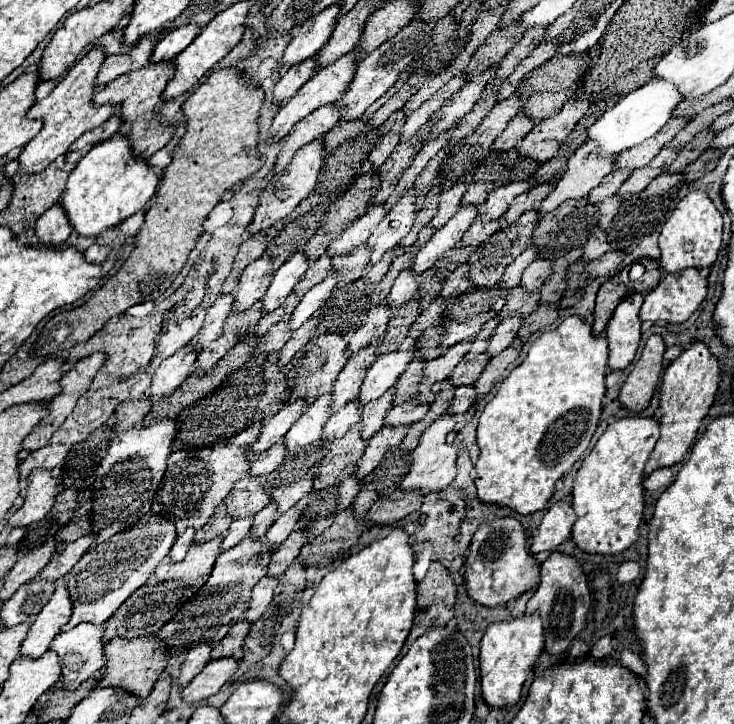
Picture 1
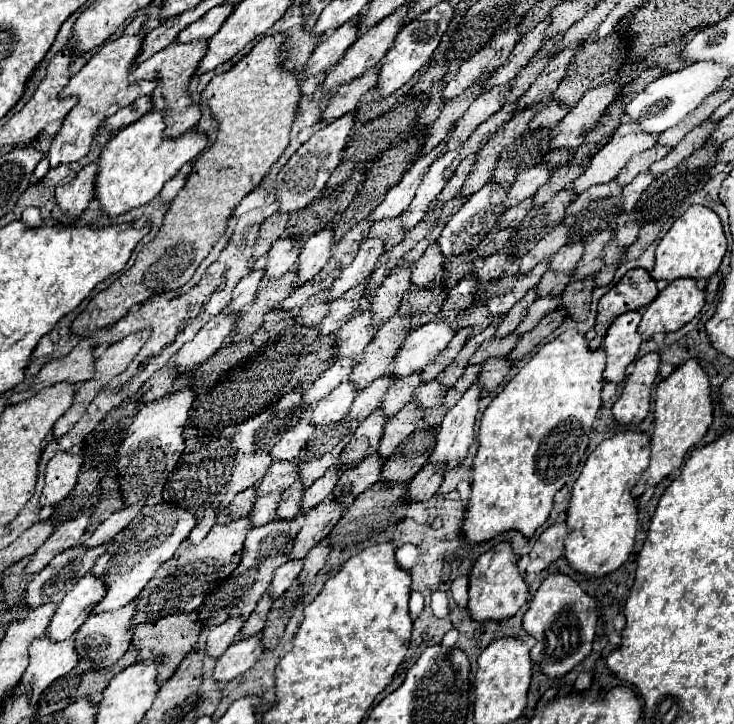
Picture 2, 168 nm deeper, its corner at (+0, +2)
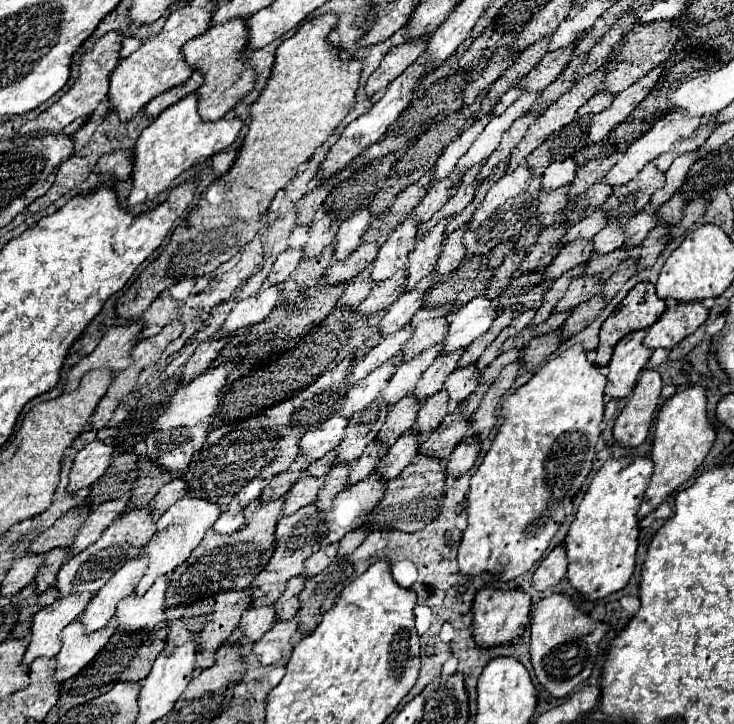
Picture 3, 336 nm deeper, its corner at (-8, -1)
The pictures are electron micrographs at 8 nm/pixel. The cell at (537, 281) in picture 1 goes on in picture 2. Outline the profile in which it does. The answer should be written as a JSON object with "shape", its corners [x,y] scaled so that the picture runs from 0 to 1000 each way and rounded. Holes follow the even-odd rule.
{"shape":[[[781,333],[775,338],[770,338],[767,344],[762,344],[762,349],[756,349],[751,355],[751,372],[753,374],[781,374],[789,363],[789,358],[794,355],[797,347],[797,336],[794,333]]]}

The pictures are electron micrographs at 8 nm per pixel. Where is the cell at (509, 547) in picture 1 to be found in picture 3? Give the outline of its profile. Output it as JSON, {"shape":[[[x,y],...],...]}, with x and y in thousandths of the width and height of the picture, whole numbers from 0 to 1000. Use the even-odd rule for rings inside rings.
{"shape":[[[658,809],[644,831],[644,881],[653,892],[680,892],[699,887],[715,873],[723,848],[723,823],[710,812],[680,815],[672,809]]]}

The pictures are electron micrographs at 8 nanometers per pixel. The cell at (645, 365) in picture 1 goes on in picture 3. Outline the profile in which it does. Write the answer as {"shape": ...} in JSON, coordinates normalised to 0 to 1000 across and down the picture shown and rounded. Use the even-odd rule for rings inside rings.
{"shape":[[[876,511],[868,533],[854,552],[851,564],[838,580],[835,602],[849,616],[871,616],[879,610],[884,591],[890,586],[890,572],[895,566],[901,547],[901,519],[895,511]]]}

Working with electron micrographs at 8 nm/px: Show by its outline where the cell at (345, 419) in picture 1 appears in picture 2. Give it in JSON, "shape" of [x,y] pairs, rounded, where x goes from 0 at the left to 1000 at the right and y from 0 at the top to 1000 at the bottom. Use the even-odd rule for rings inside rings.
{"shape":[[[525,515],[525,518],[516,521],[516,523],[511,523],[500,537],[495,537],[495,540],[484,548],[481,562],[478,562],[478,568],[475,568],[475,576],[486,579],[486,581],[500,579],[514,562],[519,562],[522,546],[525,546],[525,540],[527,540],[535,529],[538,529],[538,523],[535,523],[530,515]]]}

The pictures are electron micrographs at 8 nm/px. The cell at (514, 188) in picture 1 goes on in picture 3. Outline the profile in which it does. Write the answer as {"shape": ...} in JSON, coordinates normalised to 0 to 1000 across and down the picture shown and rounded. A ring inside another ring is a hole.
{"shape":[[[778,218],[767,224],[751,224],[748,232],[737,240],[737,265],[751,265],[775,254],[783,243],[783,232],[786,229]]]}

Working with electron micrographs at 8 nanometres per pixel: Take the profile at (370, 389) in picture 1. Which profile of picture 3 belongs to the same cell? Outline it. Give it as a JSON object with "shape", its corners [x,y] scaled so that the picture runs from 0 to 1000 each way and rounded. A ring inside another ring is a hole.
{"shape":[[[661,409],[644,412],[623,434],[614,436],[609,464],[604,467],[601,489],[636,481],[647,467],[661,461],[677,436],[677,425]]]}

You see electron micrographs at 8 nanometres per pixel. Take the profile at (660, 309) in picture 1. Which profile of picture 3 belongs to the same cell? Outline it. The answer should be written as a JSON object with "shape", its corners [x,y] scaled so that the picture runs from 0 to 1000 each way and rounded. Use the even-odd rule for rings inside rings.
{"shape":[[[922,417],[920,423],[911,423],[881,456],[876,475],[884,481],[917,481],[944,461],[963,436],[966,428],[955,417]]]}

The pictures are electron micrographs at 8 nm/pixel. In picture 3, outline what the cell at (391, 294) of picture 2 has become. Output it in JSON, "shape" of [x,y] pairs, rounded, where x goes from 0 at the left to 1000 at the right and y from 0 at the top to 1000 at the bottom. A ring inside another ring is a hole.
{"shape":[[[604,301],[590,318],[579,323],[579,329],[568,331],[563,348],[557,351],[554,359],[554,392],[552,401],[563,401],[574,384],[584,381],[595,365],[595,356],[601,351],[601,331],[604,331],[604,318],[612,309],[614,301]]]}

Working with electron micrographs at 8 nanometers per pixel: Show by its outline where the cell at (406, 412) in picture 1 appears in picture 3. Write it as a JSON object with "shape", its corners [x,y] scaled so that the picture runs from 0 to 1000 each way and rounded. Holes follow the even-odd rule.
{"shape":[[[647,503],[636,506],[636,508],[623,508],[609,525],[604,539],[612,544],[612,550],[617,555],[631,555],[653,530],[653,514],[647,511]]]}

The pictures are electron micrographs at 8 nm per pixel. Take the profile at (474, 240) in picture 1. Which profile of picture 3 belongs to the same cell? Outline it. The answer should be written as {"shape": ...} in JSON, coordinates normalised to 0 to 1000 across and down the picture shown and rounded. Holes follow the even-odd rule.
{"shape":[[[767,257],[759,265],[740,268],[734,273],[734,285],[732,285],[732,304],[734,304],[734,309],[740,315],[743,312],[751,312],[756,296],[764,293],[770,287],[770,282],[772,282],[772,257]]]}

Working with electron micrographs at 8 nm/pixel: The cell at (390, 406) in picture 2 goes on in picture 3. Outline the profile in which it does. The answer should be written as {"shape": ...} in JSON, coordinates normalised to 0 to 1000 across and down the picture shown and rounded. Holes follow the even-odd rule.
{"shape":[[[631,483],[593,494],[593,500],[576,514],[574,525],[568,528],[568,533],[565,533],[565,539],[563,539],[560,544],[563,544],[571,555],[579,552],[579,550],[584,550],[584,547],[590,547],[590,544],[595,544],[595,541],[604,536],[606,522],[623,508],[623,497],[625,497],[628,486],[631,486]]]}

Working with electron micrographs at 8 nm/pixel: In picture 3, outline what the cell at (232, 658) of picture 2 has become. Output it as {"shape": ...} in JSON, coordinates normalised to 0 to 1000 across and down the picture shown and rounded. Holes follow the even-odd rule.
{"shape":[[[394,856],[394,859],[377,859],[366,873],[358,876],[356,884],[350,884],[345,890],[345,903],[350,906],[350,912],[361,920],[377,917],[386,906],[388,892],[394,890],[394,884],[399,881],[405,870],[405,859]]]}

